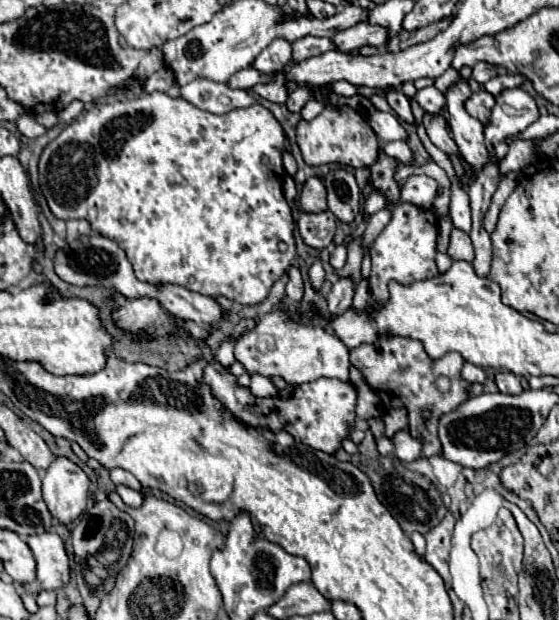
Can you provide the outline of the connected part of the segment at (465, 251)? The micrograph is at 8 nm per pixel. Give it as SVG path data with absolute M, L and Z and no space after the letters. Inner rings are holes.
M452 229L452 235L450 235L450 249L448 249L448 255L452 259L464 259L468 263L472 263L472 241L470 241L470 235L464 233L462 229Z

